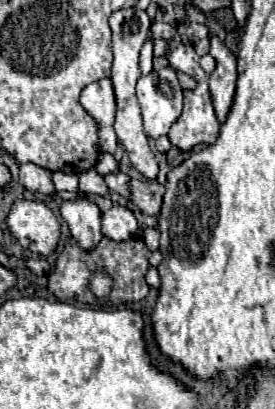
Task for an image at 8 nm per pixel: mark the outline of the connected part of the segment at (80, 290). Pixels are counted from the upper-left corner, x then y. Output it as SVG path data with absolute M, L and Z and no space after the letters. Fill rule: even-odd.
M104 237L100 241L100 245L92 253L80 251L74 245L74 241L70 239L70 243L64 247L64 251L60 253L60 257L56 261L52 275L49 275L48 291L58 301L78 299L78 301L86 301L86 303L96 303L96 297L104 299L108 293L110 293L108 299L112 303L136 303L136 301L142 301L148 295L148 285L144 281L144 275L146 275L146 271L150 267L148 265L148 255L150 255L150 249L144 245L142 239L136 239L136 237L128 239L126 243L114 243L114 241ZM100 271L106 271L112 279L108 275L100 273Z

